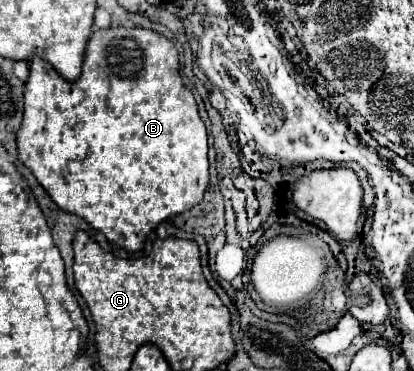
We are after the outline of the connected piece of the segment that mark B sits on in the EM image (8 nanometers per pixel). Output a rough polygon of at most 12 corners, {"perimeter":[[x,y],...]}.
{"perimeter":[[94,30],[32,56],[18,158],[138,252],[208,186],[178,50]]}

